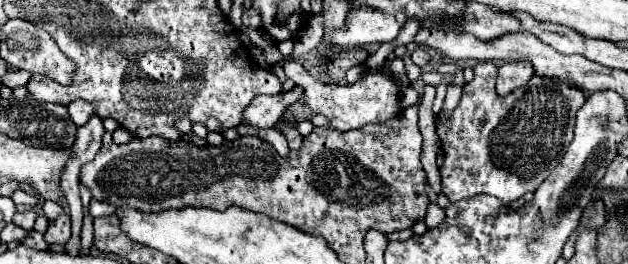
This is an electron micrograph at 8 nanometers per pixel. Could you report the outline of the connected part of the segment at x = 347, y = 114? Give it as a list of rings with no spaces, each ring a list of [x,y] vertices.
[[[285,61],[283,71],[291,81],[295,81],[297,87],[303,89],[303,99],[305,105],[319,115],[327,117],[327,125],[337,129],[337,131],[349,131],[349,129],[359,129],[365,127],[367,123],[383,123],[385,119],[391,119],[401,111],[399,103],[399,85],[395,83],[393,75],[387,69],[377,69],[377,71],[365,71],[361,79],[353,85],[335,85],[335,83],[323,83],[321,79],[313,77],[299,61]]]

